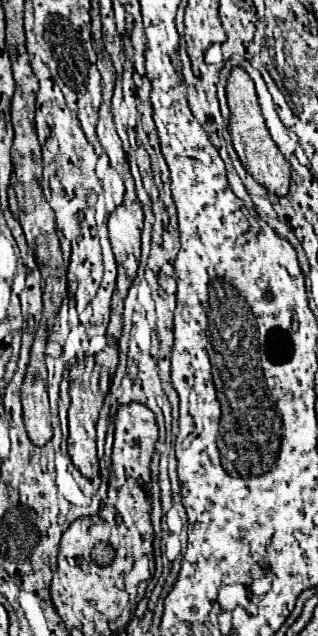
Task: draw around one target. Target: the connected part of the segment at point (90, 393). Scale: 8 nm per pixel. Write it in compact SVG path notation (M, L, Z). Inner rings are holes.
M84 355L76 361L76 365L70 367L70 409L68 409L68 423L70 423L70 435L68 435L68 455L72 463L80 469L80 473L88 479L98 475L98 457L96 457L96 421L98 411L102 407L104 395L98 389L98 365L92 355Z

